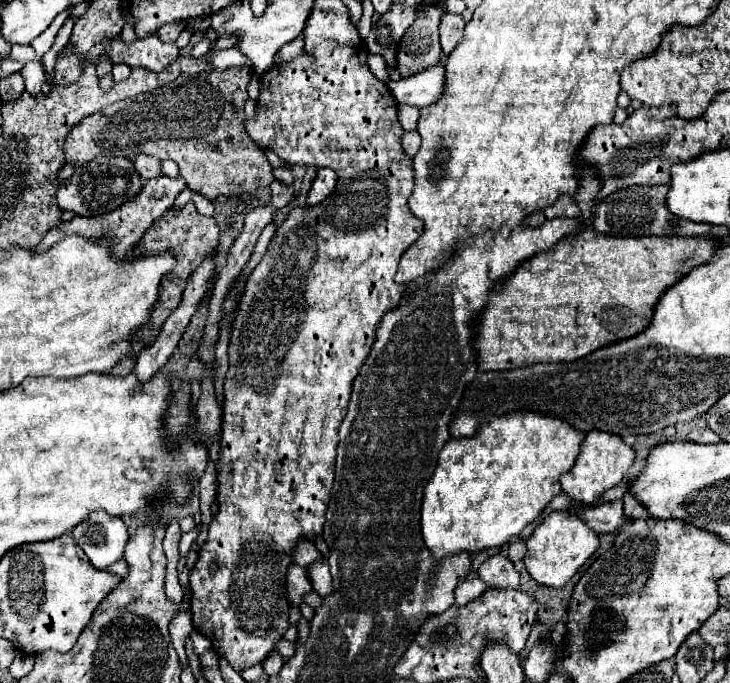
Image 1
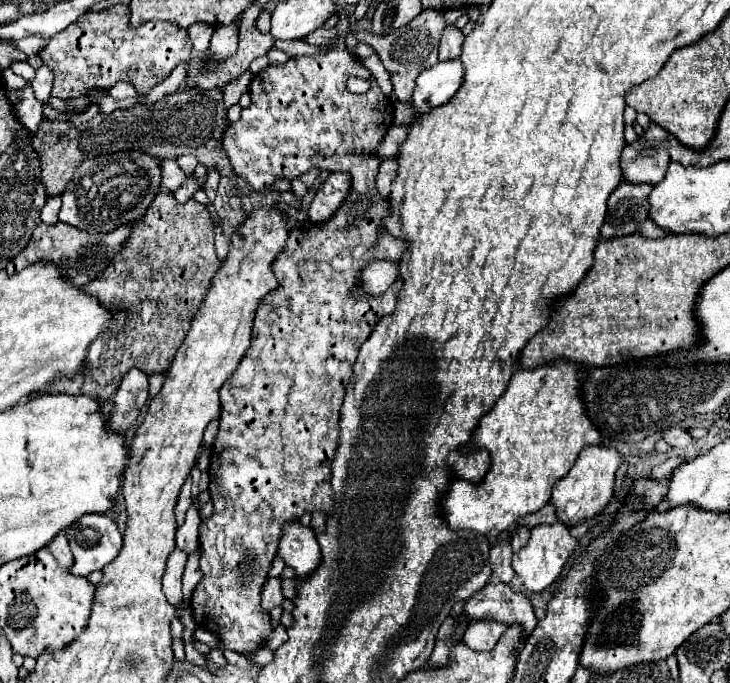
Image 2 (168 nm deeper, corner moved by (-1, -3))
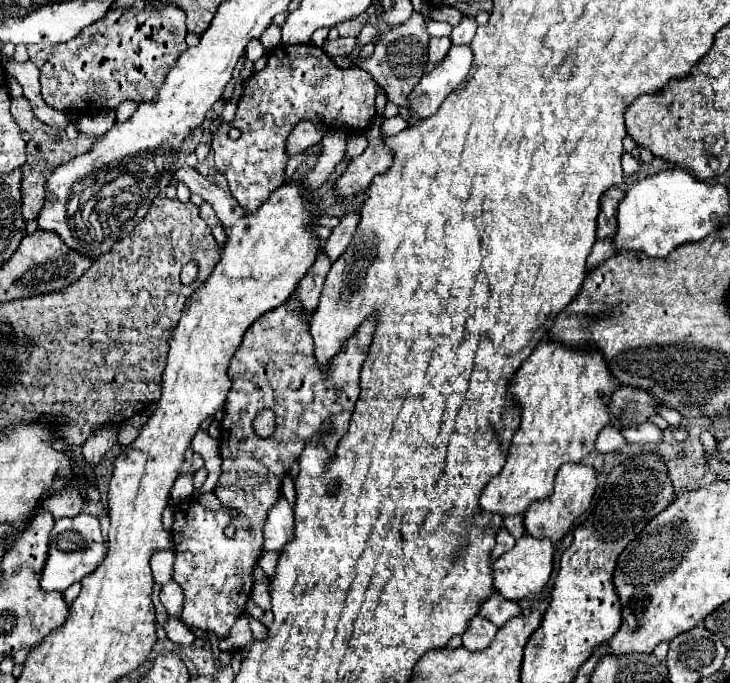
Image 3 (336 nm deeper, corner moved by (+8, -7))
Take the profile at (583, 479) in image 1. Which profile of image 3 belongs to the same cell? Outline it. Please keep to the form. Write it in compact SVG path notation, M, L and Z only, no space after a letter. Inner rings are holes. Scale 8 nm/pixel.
M565 463L559 467L557 477L555 477L555 491L551 497L535 501L529 505L525 511L525 531L531 537L537 539L551 539L559 541L565 537L565 533L571 529L573 521L585 513L591 505L593 493L597 489L597 477L595 477L595 467L581 465L581 463Z

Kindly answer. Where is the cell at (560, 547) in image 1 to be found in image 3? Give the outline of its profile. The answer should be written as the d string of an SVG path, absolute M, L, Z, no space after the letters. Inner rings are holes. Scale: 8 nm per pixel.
M523 535L517 539L515 547L501 555L493 563L493 587L509 601L519 601L531 593L539 593L547 581L549 573L553 571L553 545L549 539L535 539L531 535Z

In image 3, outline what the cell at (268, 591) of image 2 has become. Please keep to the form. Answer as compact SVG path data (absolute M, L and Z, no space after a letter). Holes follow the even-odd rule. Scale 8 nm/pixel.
M241 615L239 621L235 623L235 627L231 629L229 637L223 637L219 639L219 651L235 651L235 649L243 649L247 647L251 641L253 641L253 635L251 635L251 629L249 629L249 615Z

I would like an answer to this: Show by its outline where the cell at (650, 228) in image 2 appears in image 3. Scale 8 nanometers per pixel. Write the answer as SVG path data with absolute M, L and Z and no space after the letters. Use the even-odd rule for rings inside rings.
M611 239L597 241L591 255L587 257L587 271L595 269L597 265L601 265L601 261L607 261L611 255L613 255L613 241Z

